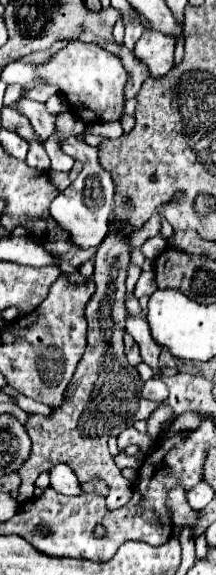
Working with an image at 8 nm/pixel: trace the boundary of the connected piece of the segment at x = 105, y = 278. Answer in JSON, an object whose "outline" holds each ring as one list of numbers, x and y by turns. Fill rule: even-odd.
{"outline":[[112,219,112,225,116,227,116,231,106,235,94,259,92,279,96,283,96,293,86,305,86,321,88,321,86,351,74,371,72,381,64,391,62,405,52,409,50,415,32,413,24,423,32,439,32,449,28,459,22,463,18,471,21,485,17,499,20,503,34,498,35,481,40,473,52,469,58,463,70,465,80,481,102,477,110,487,106,506,111,511,123,507,132,497,132,485,122,477,120,469,114,465,114,459,108,453,106,443,112,435,118,435,126,427,132,427,138,419,148,419,148,415,156,409,156,403,146,401,142,397,142,379,138,371,126,361,122,349,122,329,126,321,124,281,128,275,132,247,128,243,126,227,122,227,120,221,116,223,116,219]]}

